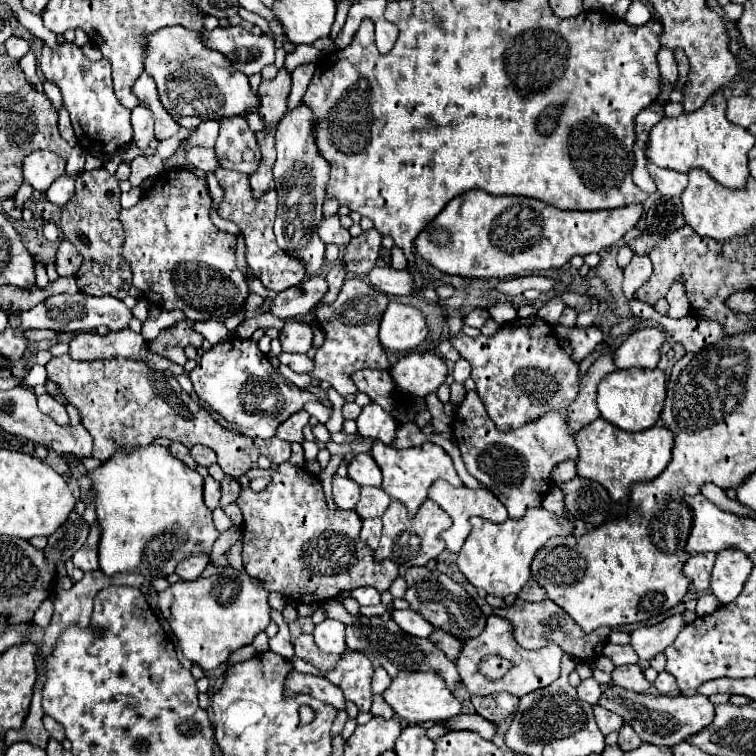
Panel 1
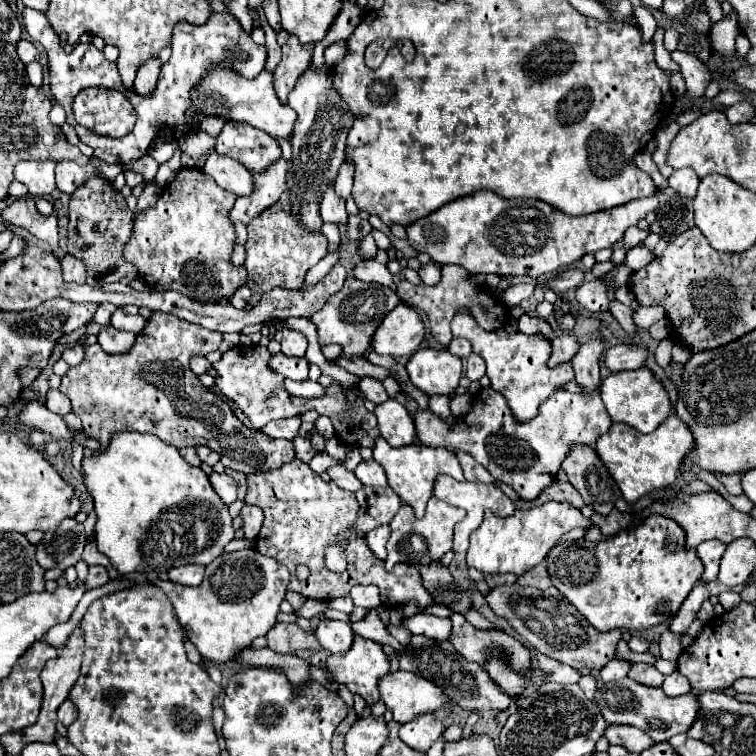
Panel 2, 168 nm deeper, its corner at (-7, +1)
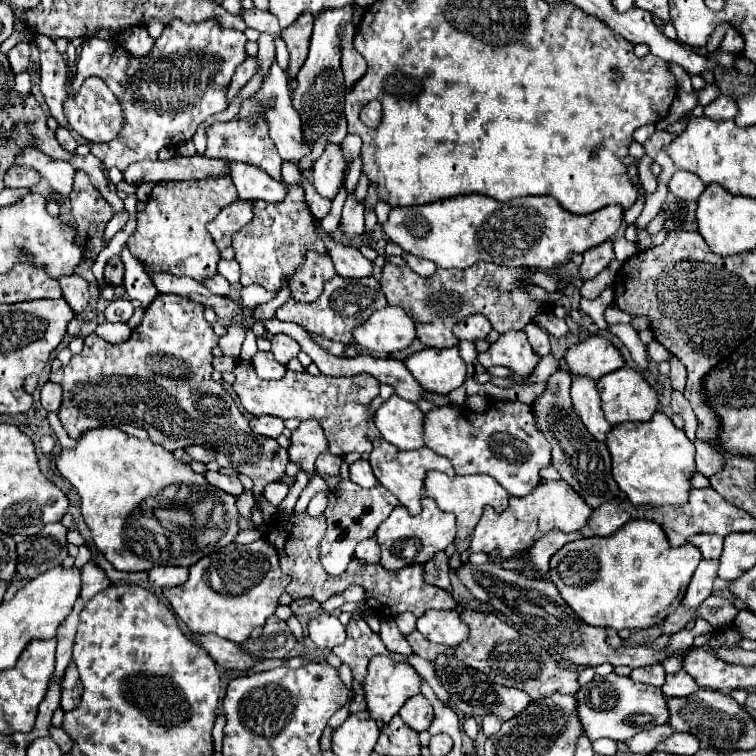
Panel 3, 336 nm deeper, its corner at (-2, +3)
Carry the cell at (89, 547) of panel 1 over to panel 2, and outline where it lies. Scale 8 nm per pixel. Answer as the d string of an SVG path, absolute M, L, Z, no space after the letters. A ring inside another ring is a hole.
M90 565L88 567L88 577L86 577L86 589L94 589L94 587L100 587L104 583L108 583L108 573L102 565Z

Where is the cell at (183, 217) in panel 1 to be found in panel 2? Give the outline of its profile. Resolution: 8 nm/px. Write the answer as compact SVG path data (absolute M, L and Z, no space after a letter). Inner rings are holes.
M180 169L174 181L170 181L162 189L156 205L134 217L134 233L124 247L124 259L138 269L142 281L152 289L180 291L182 295L192 297L192 301L200 303L230 303L230 295L248 281L246 269L232 263L236 231L228 217L228 211L232 209L234 201L236 195L220 189L220 185L216 185L216 181L202 169Z

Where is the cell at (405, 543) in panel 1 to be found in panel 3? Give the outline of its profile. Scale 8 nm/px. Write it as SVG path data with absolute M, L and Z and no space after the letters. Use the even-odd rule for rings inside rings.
M423 497L421 501L423 513L417 517L411 517L409 511L405 507L395 507L393 513L377 527L375 539L379 543L381 549L381 565L389 571L399 571L407 565L423 565L427 563L437 551L445 551L449 543L453 543L455 535L457 535L457 527L455 527L455 515L445 513L437 507L435 501L431 501L429 497Z

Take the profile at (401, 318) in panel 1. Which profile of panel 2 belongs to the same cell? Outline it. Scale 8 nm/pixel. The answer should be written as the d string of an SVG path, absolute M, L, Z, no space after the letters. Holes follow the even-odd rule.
M396 305L380 323L372 337L372 347L380 355L412 355L424 341L426 327L418 311L410 305Z

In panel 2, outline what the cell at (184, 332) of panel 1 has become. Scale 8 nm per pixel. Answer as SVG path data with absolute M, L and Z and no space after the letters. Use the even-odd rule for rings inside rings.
M152 313L128 353L108 355L98 343L90 345L82 363L70 367L62 377L60 391L72 401L72 413L82 419L84 433L100 441L98 455L108 451L114 433L138 431L152 433L178 449L206 445L220 455L224 467L246 475L278 469L294 459L292 441L272 439L262 431L244 427L230 411L228 401L220 393L202 387L188 367L192 355L216 351L220 341L222 333L174 319L168 313Z

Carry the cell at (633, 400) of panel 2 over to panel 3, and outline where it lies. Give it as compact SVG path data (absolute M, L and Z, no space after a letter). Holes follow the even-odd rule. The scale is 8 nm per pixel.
M621 367L597 379L601 407L611 425L623 421L647 421L657 411L657 393L631 367Z

